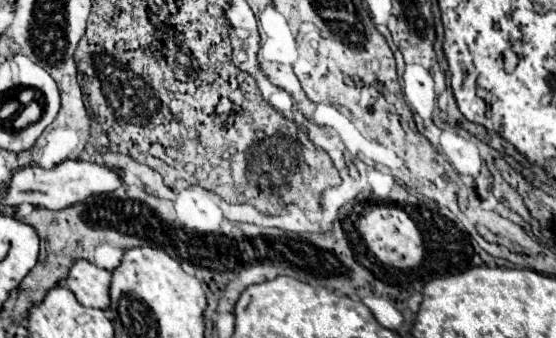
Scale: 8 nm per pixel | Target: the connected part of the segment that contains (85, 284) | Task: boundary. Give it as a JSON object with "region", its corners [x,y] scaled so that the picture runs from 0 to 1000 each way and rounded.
{"region":[[[138,769],[128,787],[121,840],[138,893],[160,911],[196,911],[196,840],[200,805],[167,787],[156,769]]]}

